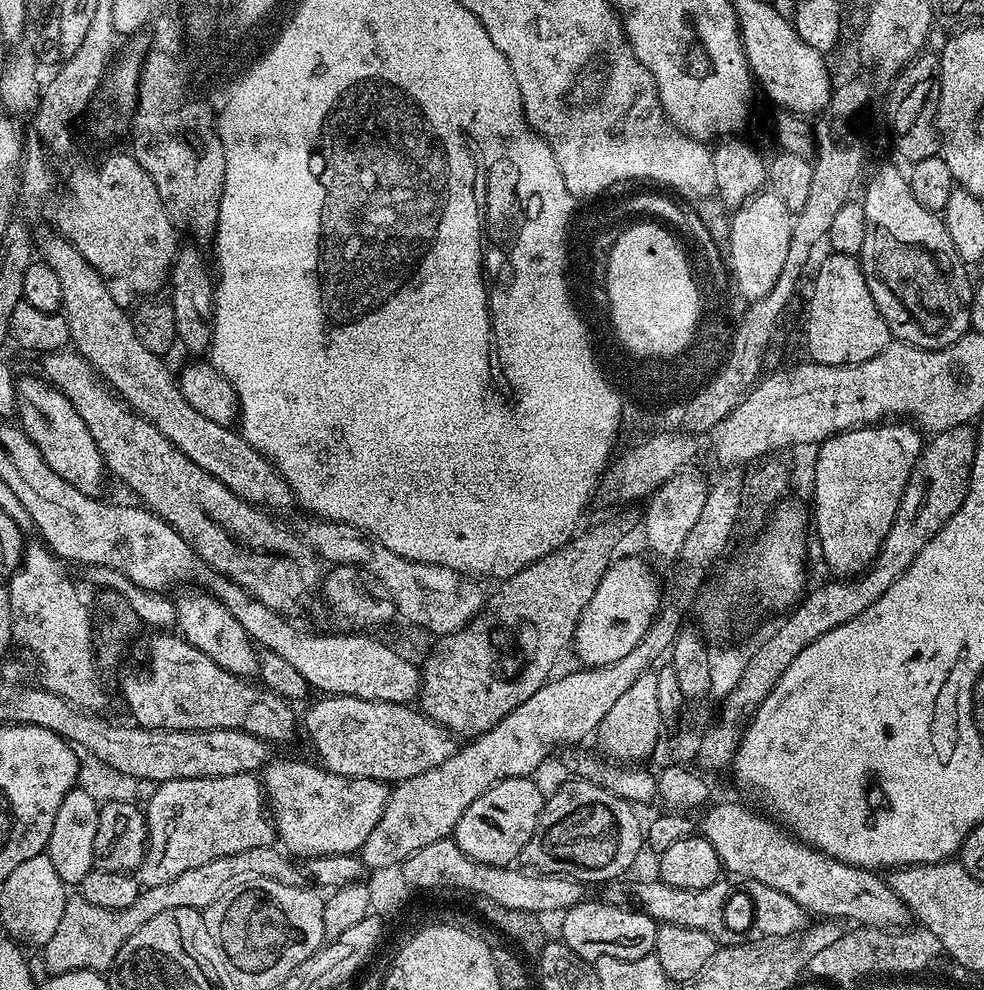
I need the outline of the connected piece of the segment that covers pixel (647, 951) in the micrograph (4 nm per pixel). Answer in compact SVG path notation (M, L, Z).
M578 903L559 917L559 939L563 940L566 946L570 946L574 954L578 954L584 960L594 962L598 958L610 958L611 956L633 960L655 953L658 927L655 920L651 920L646 913L631 906L619 908L613 904L595 903Z

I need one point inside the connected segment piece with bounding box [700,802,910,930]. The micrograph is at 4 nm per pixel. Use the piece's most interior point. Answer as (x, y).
(753, 846)

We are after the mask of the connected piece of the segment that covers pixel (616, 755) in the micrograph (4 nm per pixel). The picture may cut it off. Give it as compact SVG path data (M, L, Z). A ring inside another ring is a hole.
M649 671L630 685L630 690L618 699L602 720L598 729L599 751L617 762L644 762L651 757L657 744L661 743L662 721L658 710L658 678Z

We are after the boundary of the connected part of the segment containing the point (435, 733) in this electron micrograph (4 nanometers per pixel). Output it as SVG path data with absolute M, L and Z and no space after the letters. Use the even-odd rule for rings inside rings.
M329 695L311 704L307 705L308 713L302 716L302 732L316 747L315 759L336 775L376 779L395 786L401 780L441 766L458 749L457 733L407 704Z

